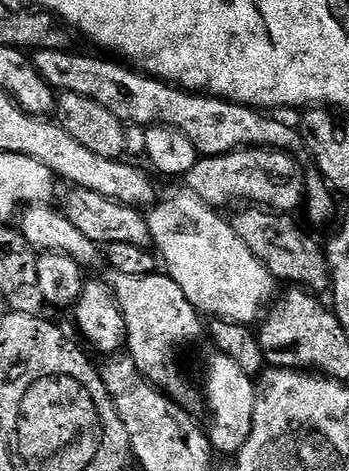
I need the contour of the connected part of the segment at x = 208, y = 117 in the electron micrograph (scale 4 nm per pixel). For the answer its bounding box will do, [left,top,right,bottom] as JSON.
[33,48,303,158]

